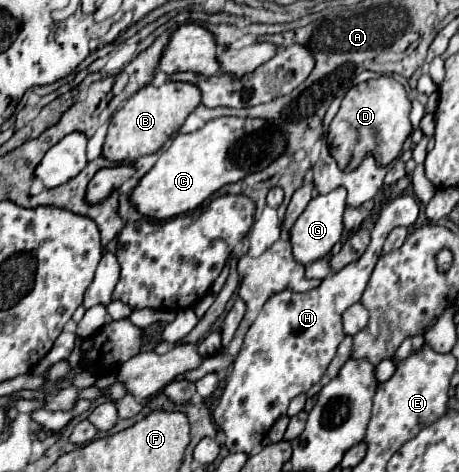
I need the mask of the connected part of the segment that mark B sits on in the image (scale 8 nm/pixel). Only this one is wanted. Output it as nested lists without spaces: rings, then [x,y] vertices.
[[[165,81],[163,85],[145,85],[139,89],[125,105],[113,115],[109,131],[103,145],[103,155],[109,161],[137,161],[143,155],[157,153],[183,125],[189,113],[201,103],[201,91],[193,83],[173,83]]]

